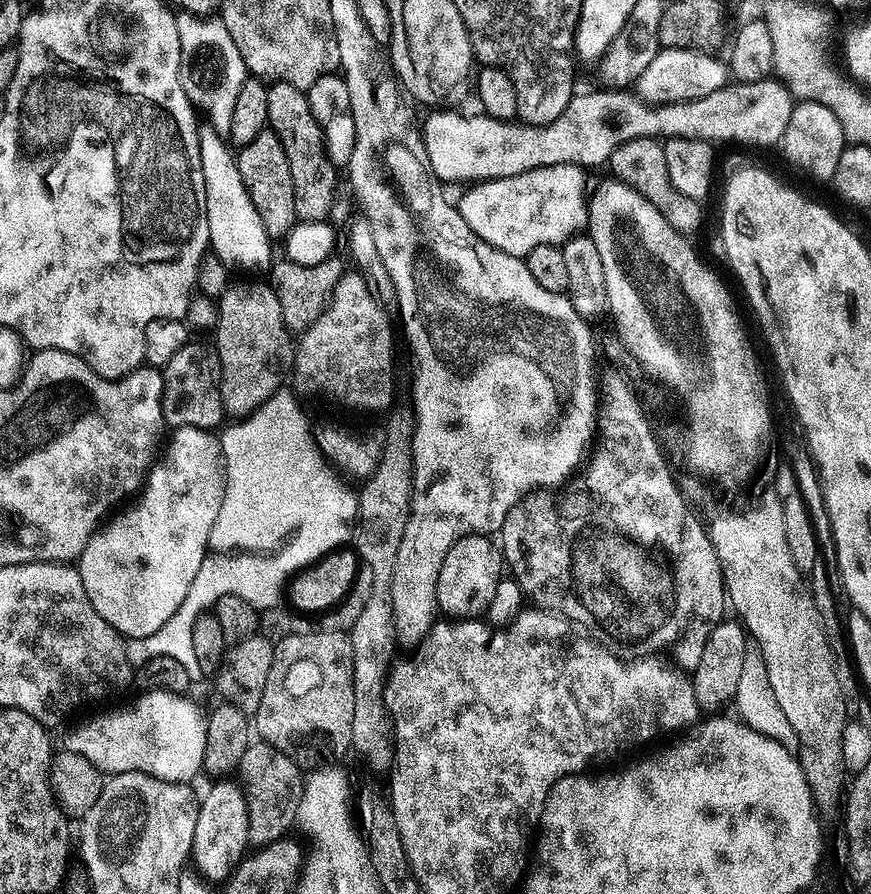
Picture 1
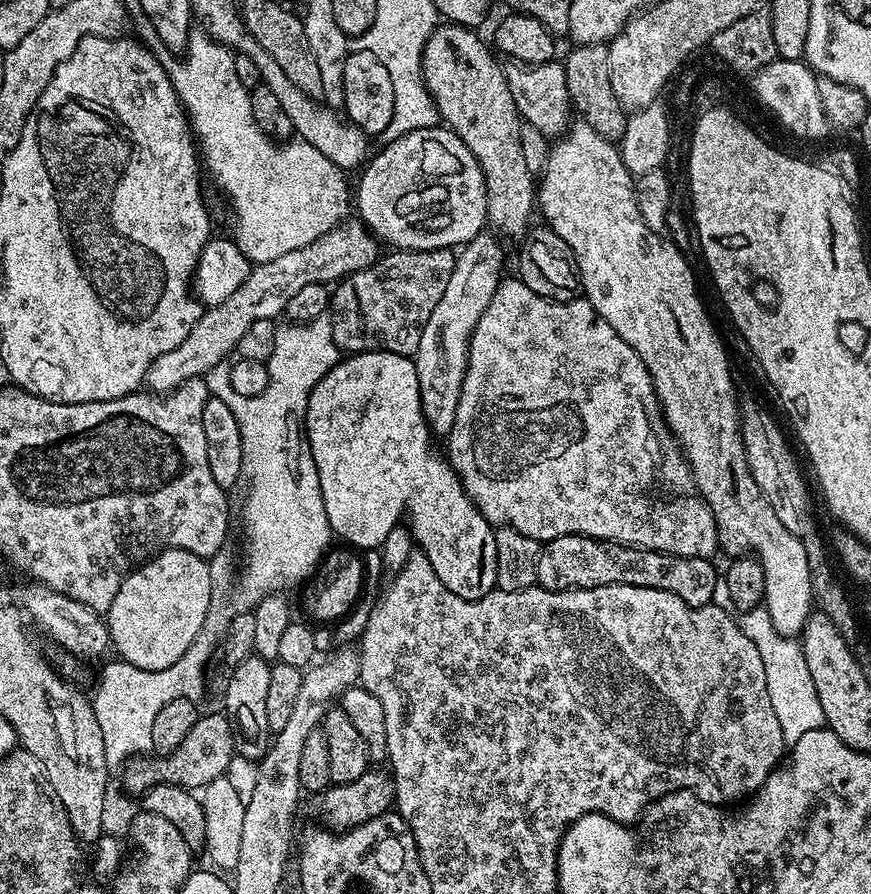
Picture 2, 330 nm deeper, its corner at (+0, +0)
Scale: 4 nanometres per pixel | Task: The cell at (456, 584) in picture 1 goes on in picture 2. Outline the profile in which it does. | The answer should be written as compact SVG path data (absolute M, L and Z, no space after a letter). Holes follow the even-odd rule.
M353 352L345 355L336 363L329 372L314 386L314 390L308 399L306 406L306 418L304 419L304 431L308 433L308 445L310 454L314 454L314 466L318 470L318 482L322 490L322 502L326 506L326 518L330 522L333 533L340 536L345 545L353 549L360 548L379 549L384 543L384 539L396 525L401 523L400 515L408 508L411 533L419 551L423 552L425 558L430 562L434 574L458 598L467 600L481 600L486 594L490 594L496 588L496 533L493 525L489 524L487 518L474 506L472 499L466 494L458 474L452 469L443 455L440 456L432 449L434 435L423 416L422 402L419 400L419 386L415 362L411 356L394 354L393 352Z

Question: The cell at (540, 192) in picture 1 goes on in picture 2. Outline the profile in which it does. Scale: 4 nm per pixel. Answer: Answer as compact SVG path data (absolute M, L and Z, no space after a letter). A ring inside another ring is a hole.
M359 218L345 219L334 230L322 234L314 242L302 246L298 250L290 250L290 254L282 254L282 258L274 258L265 264L257 264L252 273L226 298L226 302L218 302L213 308L205 307L200 313L198 322L194 322L194 330L174 346L174 350L166 350L152 363L146 377L146 384L153 393L167 394L173 392L182 382L207 377L211 368L216 368L228 355L236 352L238 342L250 326L259 320L276 320L279 312L287 309L290 298L302 290L302 286L339 282L352 272L361 272L375 264L377 237Z

